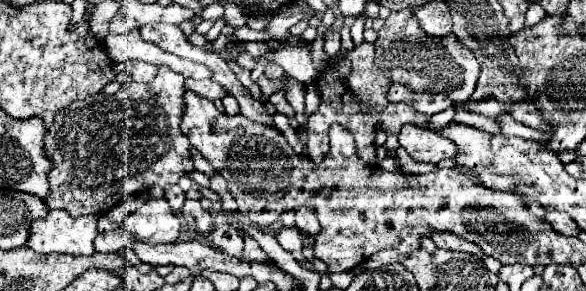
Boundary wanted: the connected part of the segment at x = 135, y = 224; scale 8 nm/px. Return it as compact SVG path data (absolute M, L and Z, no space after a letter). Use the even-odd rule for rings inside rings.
M146 199L144 205L128 217L124 229L148 245L176 243L180 237L180 219L172 213L166 199Z

